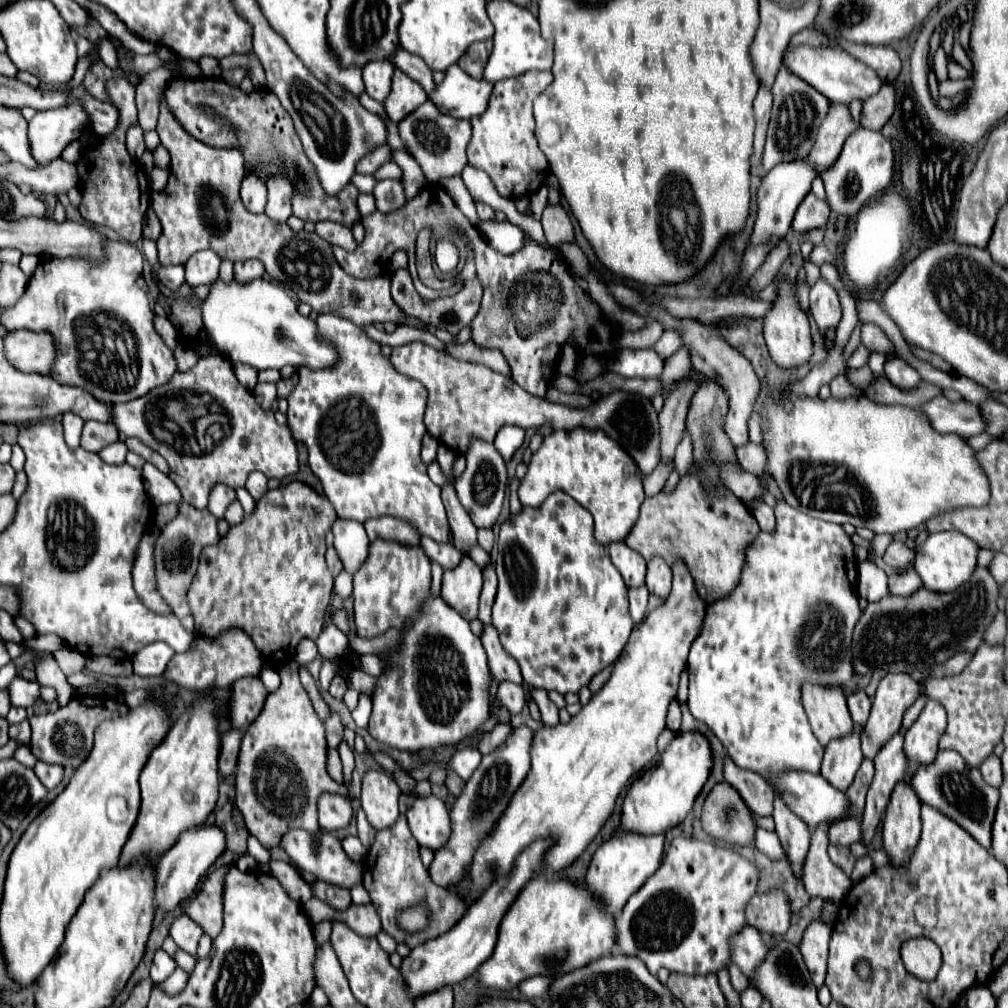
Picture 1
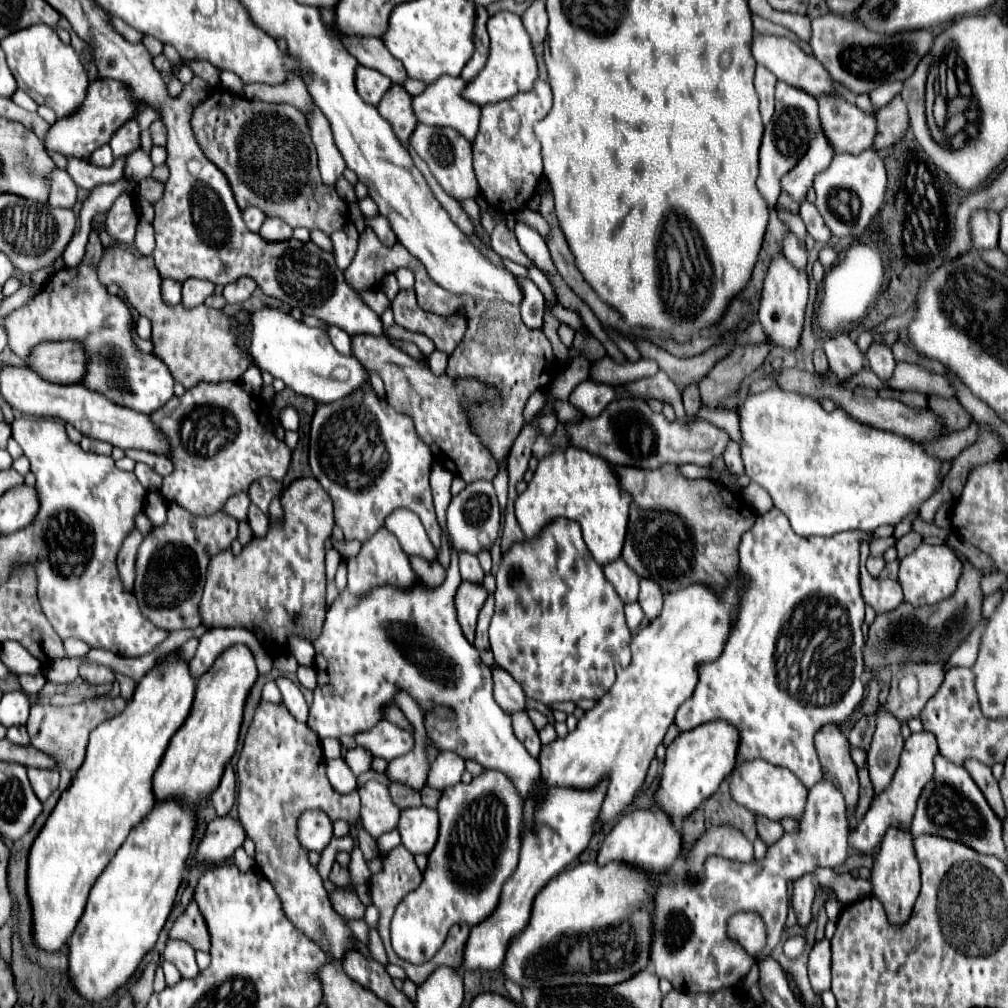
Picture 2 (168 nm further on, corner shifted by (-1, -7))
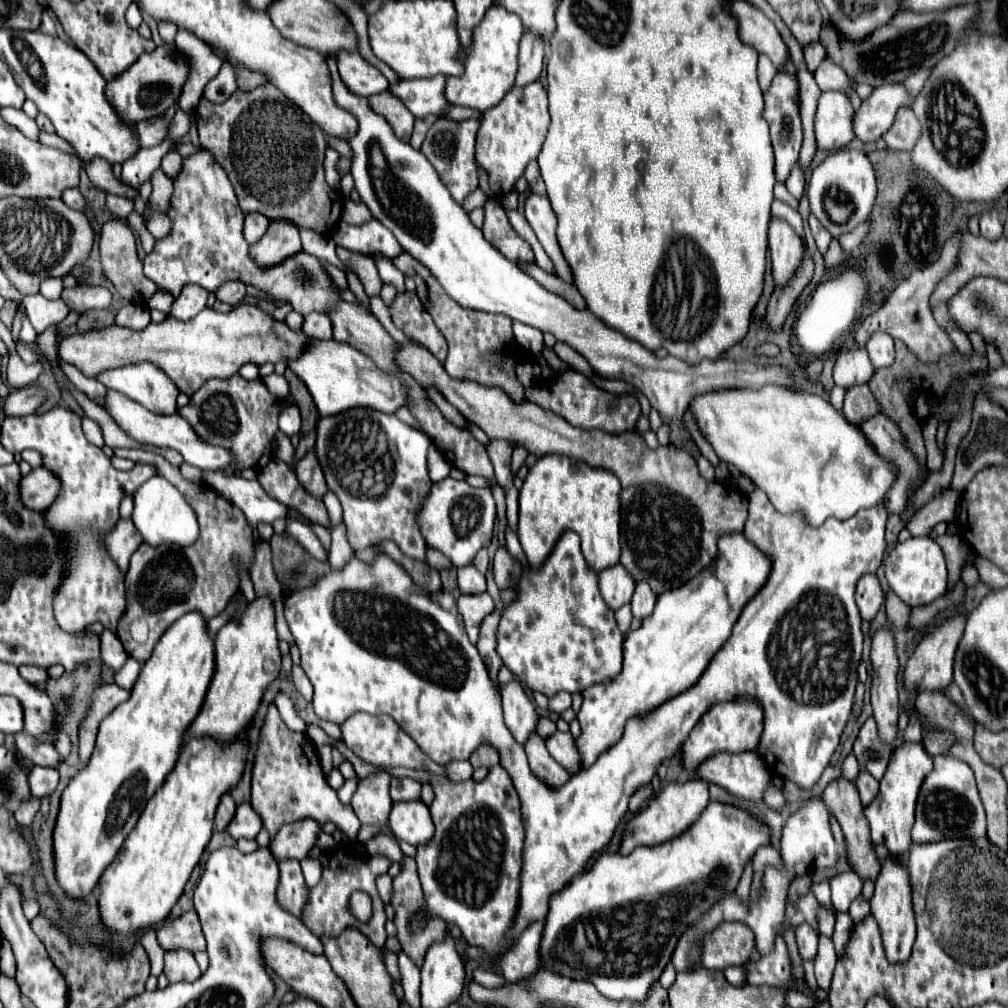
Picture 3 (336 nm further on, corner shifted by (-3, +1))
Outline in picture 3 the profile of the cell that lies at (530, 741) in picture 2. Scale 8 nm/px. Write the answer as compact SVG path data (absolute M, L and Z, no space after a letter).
M532 734L526 742L526 756L532 774L542 778L542 782L550 788L558 788L570 780L570 774L548 754L544 740L538 734Z

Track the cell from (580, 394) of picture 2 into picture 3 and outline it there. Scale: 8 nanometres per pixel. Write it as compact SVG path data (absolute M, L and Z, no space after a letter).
M568 370L568 374L562 374L554 380L552 388L536 386L536 390L524 392L526 402L534 402L542 408L548 408L550 412L562 416L572 426L586 428L586 430L604 430L608 434L622 434L636 428L636 418L640 418L640 404L636 396L622 394L620 398L614 394L608 394L600 388L596 388L584 374L576 370Z

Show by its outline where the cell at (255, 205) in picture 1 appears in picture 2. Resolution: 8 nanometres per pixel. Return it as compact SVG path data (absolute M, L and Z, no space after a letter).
M254 208L244 210L244 222L246 222L246 226L248 226L250 230L258 232L260 226L264 224L264 220L266 220L266 216L262 214L262 210L254 210Z

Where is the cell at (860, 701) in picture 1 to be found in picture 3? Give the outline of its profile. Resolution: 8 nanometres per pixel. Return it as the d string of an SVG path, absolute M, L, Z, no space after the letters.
M868 718L864 726L860 728L860 734L854 742L854 756L860 768L868 770L876 780L882 780L886 766L890 762L890 756L894 754L898 746L902 746L902 738L898 738L898 742L894 744L882 742L878 738L878 728L876 728L874 718Z

